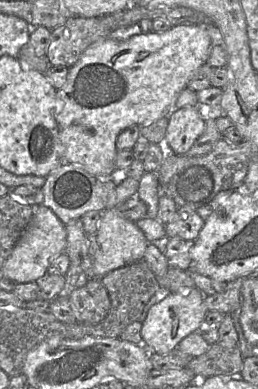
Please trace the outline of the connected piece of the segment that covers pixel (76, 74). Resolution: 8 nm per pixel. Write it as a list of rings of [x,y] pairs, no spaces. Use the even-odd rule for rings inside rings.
[[[176,25],[176,26],[171,27],[167,31],[162,32],[162,33],[139,34],[139,35],[133,36],[125,41],[117,41],[117,40],[114,40],[111,38],[105,38],[105,39],[102,39],[102,40],[94,43],[89,48],[87,48],[84,51],[84,53],[81,55],[81,57],[78,59],[78,61],[72,67],[69,68],[68,77],[67,77],[67,81],[65,82],[65,84],[61,88],[57,89],[57,91],[56,91],[55,117],[56,117],[56,121],[58,123],[58,127],[59,127],[59,139],[60,139],[60,143],[61,143],[61,162],[79,165],[83,169],[85,169],[88,173],[95,175],[95,176],[111,175],[112,181],[114,181],[116,185],[120,184],[123,179],[119,177],[119,171],[125,171],[125,170],[116,170],[116,168],[115,168],[116,155],[118,152],[118,150],[116,148],[116,140],[117,140],[118,135],[123,130],[125,130],[128,127],[131,127],[133,125],[144,126],[144,125],[152,123],[153,121],[155,121],[161,117],[169,116],[170,112],[173,109],[175,109],[174,105],[175,105],[176,99],[177,99],[178,95],[180,94],[180,92],[187,87],[187,84],[188,84],[190,78],[194,75],[196,70],[207,62],[210,50],[211,50],[211,39],[209,37],[207,31],[203,28],[200,28],[197,25],[191,25],[191,26]]]

